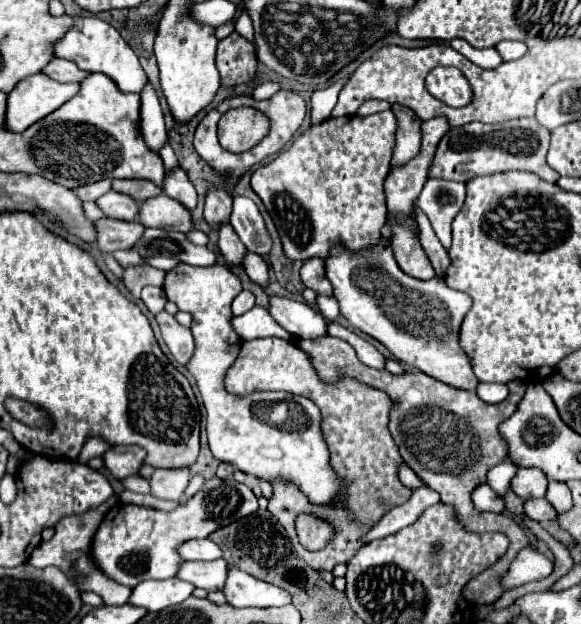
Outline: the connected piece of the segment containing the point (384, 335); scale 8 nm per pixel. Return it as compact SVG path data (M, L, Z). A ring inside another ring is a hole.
M384 240L372 250L364 250L364 252L348 252L342 246L336 246L330 258L326 260L326 276L334 286L334 298L340 304L340 314L354 328L380 340L402 364L416 366L420 372L440 382L446 382L454 388L464 388L464 390L476 388L478 378L470 368L468 356L458 346L460 322L472 306L470 296L448 288L444 280L438 276L432 280L418 280L404 274L392 256L392 248Z

